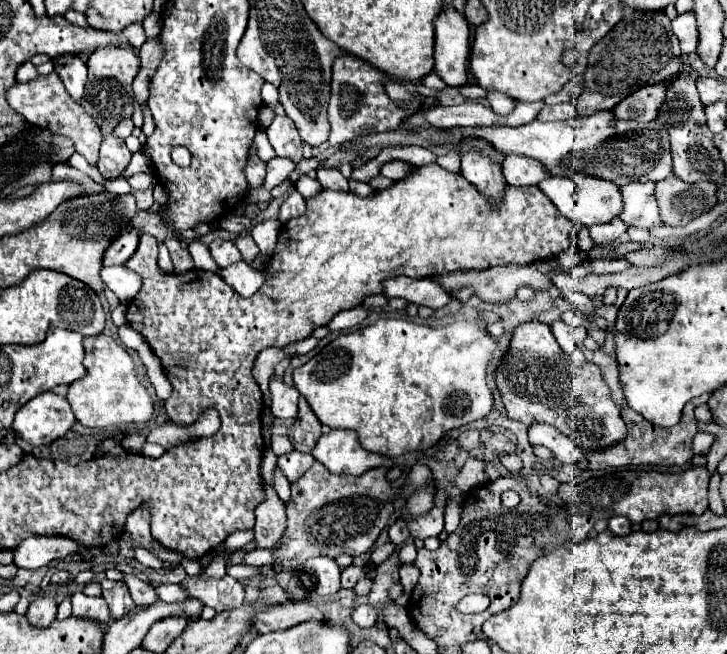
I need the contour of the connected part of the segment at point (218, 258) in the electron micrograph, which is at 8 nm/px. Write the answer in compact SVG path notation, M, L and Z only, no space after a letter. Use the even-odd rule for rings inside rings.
M214 240L208 248L210 248L210 254L212 254L214 262L216 262L220 268L230 266L230 264L242 260L238 248L236 248L232 242L226 242L226 240Z

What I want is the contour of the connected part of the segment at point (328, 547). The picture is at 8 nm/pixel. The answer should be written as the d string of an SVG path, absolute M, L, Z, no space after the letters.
M314 462L314 466L298 480L298 484L292 486L292 500L286 504L288 528L282 536L282 542L278 542L274 550L254 548L246 554L244 564L256 568L280 564L294 570L302 562L316 556L360 556L372 548L384 530L394 510L392 498L394 492L386 480L386 468L374 468L362 476L338 476L330 474L320 462Z

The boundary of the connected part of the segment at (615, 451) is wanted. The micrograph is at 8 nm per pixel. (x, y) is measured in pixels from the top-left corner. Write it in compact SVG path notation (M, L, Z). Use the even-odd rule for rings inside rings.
M628 406L622 410L622 418L628 426L628 438L624 438L622 444L612 446L612 450L602 452L602 454L588 454L586 460L590 464L590 470L600 470L600 468L620 468L620 466L638 466L638 464L652 464L652 466L682 466L688 460L692 460L692 440L696 436L696 418L694 410L690 406L690 420L682 420L678 426L672 426L670 430L662 430L658 426L650 426L640 414L630 410Z

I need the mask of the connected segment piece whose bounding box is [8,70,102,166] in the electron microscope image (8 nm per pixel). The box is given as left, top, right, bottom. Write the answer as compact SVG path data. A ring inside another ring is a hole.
M56 70L48 76L40 76L32 82L26 82L26 84L18 82L16 86L12 86L8 90L8 100L10 100L12 108L20 116L24 116L30 124L46 128L52 134L64 134L64 136L72 138L74 144L76 144L76 150L88 160L90 166L96 166L98 148L100 148L100 142L102 142L102 132L96 126L96 122L70 98L68 90L62 86L62 80L58 78Z

